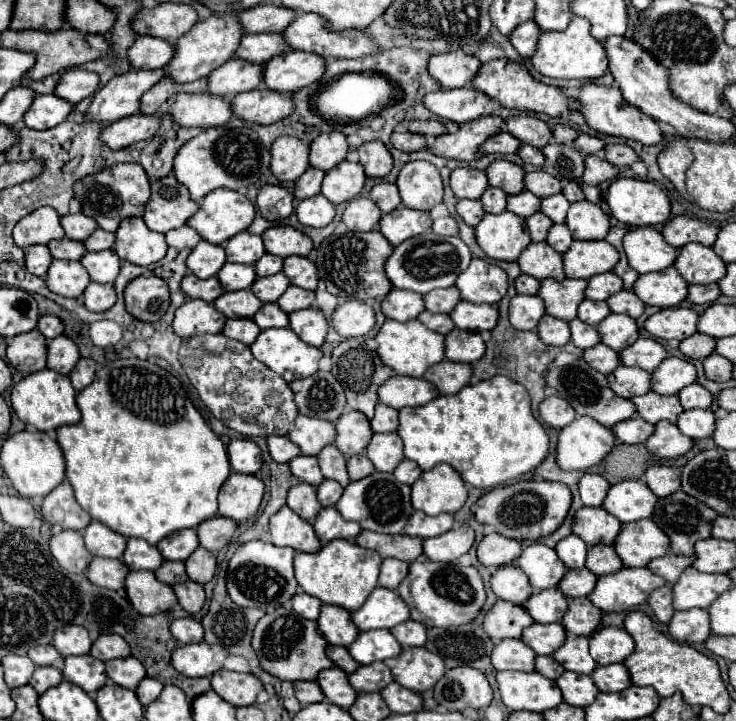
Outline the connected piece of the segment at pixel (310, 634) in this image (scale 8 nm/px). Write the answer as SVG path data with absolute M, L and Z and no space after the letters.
M275 610L265 614L253 632L253 648L259 656L261 668L281 680L317 680L323 668L333 668L335 664L325 654L325 638L317 630L317 622L301 618L293 610Z

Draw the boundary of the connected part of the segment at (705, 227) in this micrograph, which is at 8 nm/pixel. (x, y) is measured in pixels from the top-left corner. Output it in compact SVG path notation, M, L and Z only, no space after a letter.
M675 216L663 228L663 238L673 248L681 248L689 242L713 246L713 242L717 240L717 234L719 234L719 226L691 216Z

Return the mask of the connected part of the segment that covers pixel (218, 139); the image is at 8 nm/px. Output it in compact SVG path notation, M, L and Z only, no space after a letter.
M249 126L207 128L203 134L189 140L177 152L173 170L181 184L189 188L191 198L195 202L201 202L209 192L217 188L227 188L245 194L247 186L255 184L265 172L265 146L261 144L257 132Z

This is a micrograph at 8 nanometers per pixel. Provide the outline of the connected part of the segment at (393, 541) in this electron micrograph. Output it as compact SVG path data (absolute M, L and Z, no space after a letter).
M361 532L355 540L363 548L377 550L381 558L397 558L403 562L415 562L423 556L423 538L399 534L397 538L379 532Z

